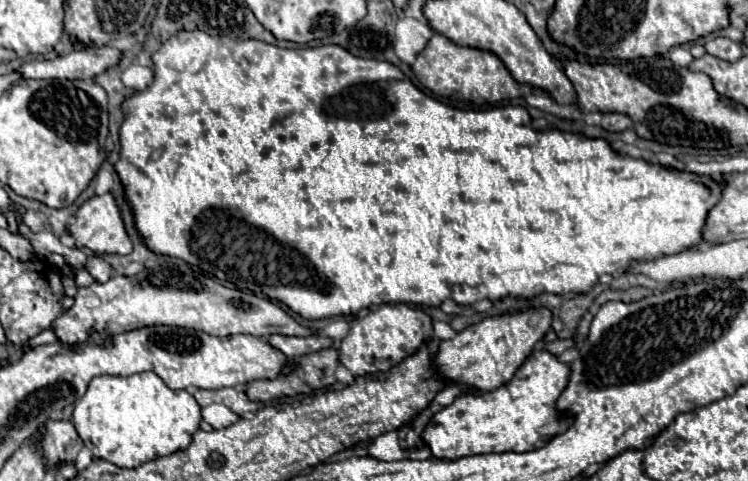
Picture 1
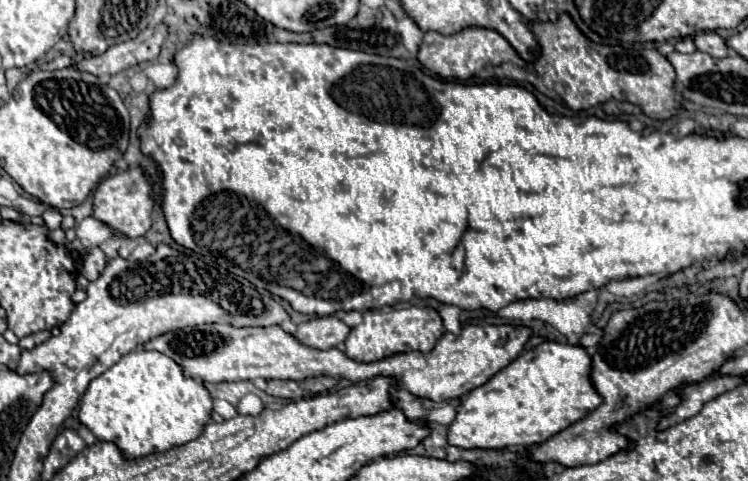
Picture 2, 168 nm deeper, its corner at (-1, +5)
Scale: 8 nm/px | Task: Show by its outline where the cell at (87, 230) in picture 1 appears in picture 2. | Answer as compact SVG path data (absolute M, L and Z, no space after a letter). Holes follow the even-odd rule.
M134 166L130 170L108 176L96 188L96 194L94 194L94 218L104 220L118 234L124 234L124 236L130 236L130 238L144 236L148 232L148 228L152 226L152 212L154 212L152 184L150 184L144 168L140 168L140 166Z

